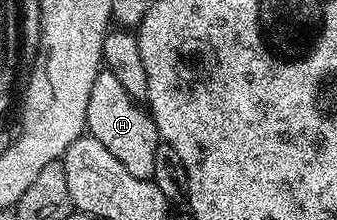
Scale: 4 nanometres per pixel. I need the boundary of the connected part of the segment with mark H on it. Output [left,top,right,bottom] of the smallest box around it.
[85,69,161,179]

